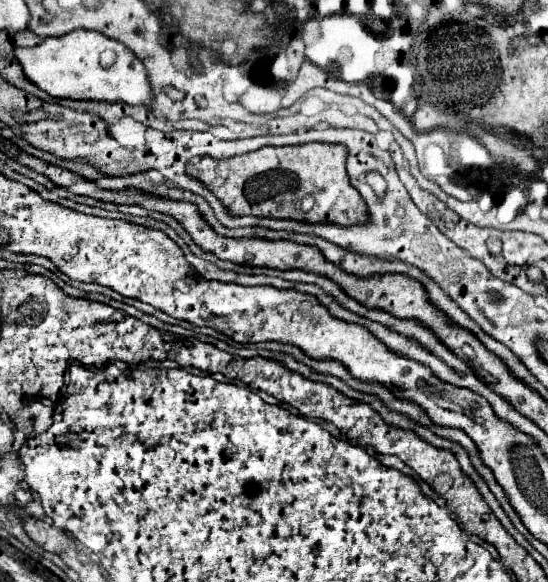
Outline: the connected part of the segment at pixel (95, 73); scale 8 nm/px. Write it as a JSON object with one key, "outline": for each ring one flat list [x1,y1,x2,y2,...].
{"outline":[[74,30,62,38,44,38,40,46,18,48,16,58,28,80,54,98,122,102,128,106,146,106,154,100,144,64,120,42,100,32]]}

